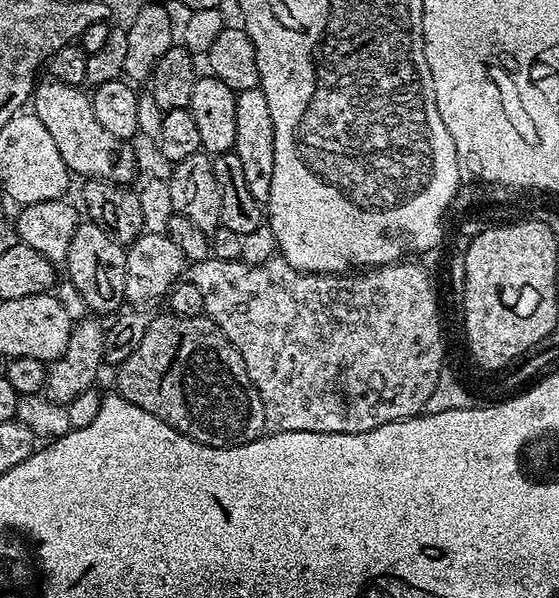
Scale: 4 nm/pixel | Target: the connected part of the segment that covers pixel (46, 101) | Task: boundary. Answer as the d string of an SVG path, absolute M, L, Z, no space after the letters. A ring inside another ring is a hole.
M48 78L48 81L37 83L34 89L34 113L50 132L62 161L69 173L80 175L80 178L109 180L111 184L131 185L136 176L136 156L132 153L132 144L127 140L114 138L94 118L92 101L87 91L63 84L61 80Z

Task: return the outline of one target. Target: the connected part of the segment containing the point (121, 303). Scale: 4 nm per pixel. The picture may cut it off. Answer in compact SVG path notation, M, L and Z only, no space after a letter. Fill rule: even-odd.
M91 222L77 223L74 238L66 261L67 279L82 296L87 311L97 317L111 317L125 307L126 294L126 248L114 242L105 228Z

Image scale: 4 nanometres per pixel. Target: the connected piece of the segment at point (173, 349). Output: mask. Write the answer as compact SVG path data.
M153 315L149 325L146 326L146 332L140 343L138 343L137 349L115 369L115 391L119 392L121 396L125 396L130 402L134 402L134 406L142 406L142 410L146 410L146 414L154 414L154 418L162 418L162 422L166 422L166 426L178 430L186 438L190 438L194 442L205 444L211 448L233 448L234 446L242 446L243 444L249 444L250 442L260 439L266 432L264 407L262 406L262 398L258 394L254 382L250 382L250 374L246 374L246 362L242 362L242 354L238 354L238 350L230 342L230 338L226 338L226 334L222 334L222 330L215 322L209 320L207 315L167 315L168 316Z

